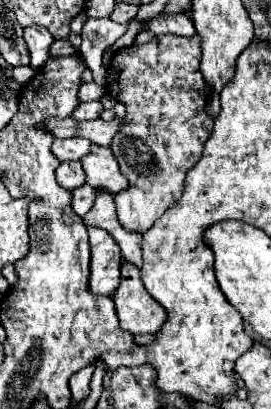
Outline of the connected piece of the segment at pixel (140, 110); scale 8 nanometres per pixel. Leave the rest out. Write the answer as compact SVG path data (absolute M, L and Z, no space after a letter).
M162 34L150 40L148 44L132 44L124 50L114 52L112 62L108 66L106 78L108 92L122 104L126 104L126 118L122 120L122 130L114 136L110 150L120 164L120 172L128 178L128 190L114 196L118 208L118 222L128 232L144 234L152 228L152 224L178 200L182 194L182 182L186 180L186 172L202 158L204 144L212 134L214 118L204 112L212 90L206 86L200 74L200 36L174 36Z

